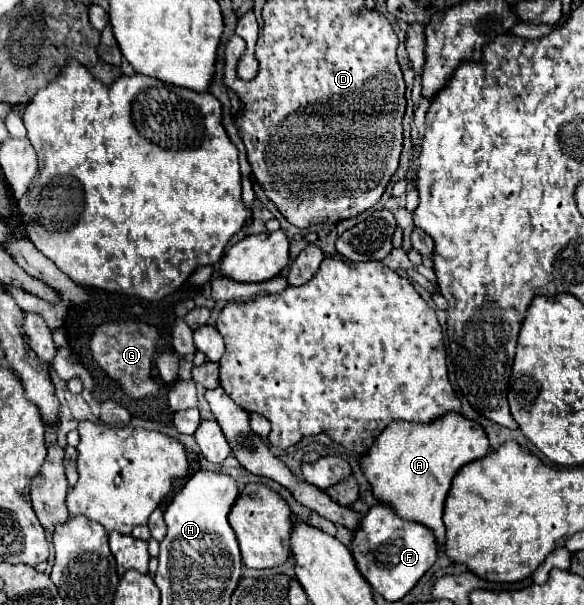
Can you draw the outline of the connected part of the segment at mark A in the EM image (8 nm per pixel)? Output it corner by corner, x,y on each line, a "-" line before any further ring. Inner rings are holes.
448,413
428,425
394,421
374,441
368,453
360,457
364,477
372,487
372,495
392,507
400,519
416,521
428,527
438,547
444,545
446,529
442,523
444,499
450,489
452,477
476,459
482,459
490,449
484,429
460,413

